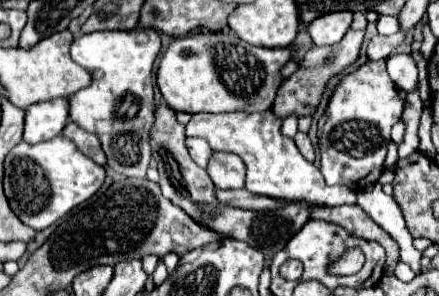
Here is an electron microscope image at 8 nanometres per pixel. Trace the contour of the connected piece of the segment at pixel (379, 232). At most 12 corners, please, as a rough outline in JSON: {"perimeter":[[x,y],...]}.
{"perimeter":[[311,205],[311,219],[371,237],[386,251],[384,274],[394,273],[397,241],[359,205]]}

